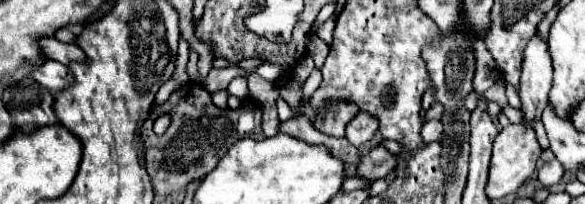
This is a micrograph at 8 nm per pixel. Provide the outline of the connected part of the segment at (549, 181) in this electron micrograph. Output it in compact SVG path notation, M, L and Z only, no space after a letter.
M554 158L552 162L546 162L546 164L538 170L538 180L542 182L544 188L558 184L558 182L562 180L562 176L564 176L564 166L562 166L556 158Z

